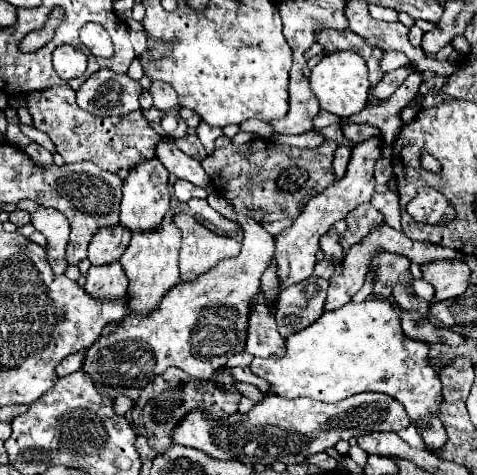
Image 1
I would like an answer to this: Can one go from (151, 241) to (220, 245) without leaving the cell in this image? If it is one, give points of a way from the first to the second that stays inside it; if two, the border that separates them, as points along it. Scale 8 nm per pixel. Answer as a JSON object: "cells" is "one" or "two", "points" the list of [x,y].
{"cells":"two","points":[[175,211],[173,220],[175,226],[179,228],[182,234],[180,254],[178,257],[178,263],[180,264],[180,277],[182,281]]}

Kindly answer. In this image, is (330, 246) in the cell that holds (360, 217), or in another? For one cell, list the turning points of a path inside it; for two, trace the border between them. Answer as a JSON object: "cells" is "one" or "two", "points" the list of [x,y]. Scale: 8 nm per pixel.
{"cells":"two","points":[[344,257],[342,257],[342,248],[339,244],[338,239],[339,236],[346,230],[345,219]]}

